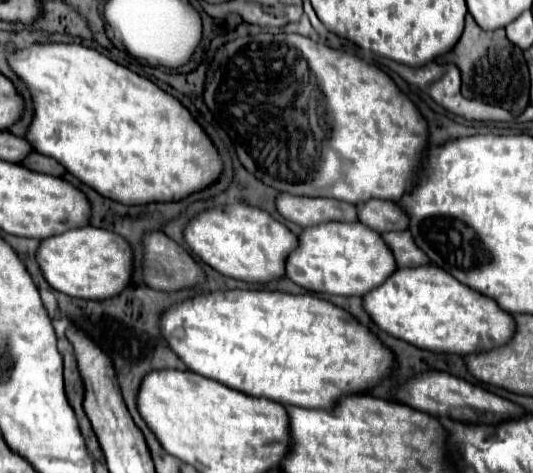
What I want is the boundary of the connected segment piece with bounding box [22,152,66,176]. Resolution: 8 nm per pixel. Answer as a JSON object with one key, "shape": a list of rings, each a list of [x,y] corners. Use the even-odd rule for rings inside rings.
{"shape":[[[32,152],[22,164],[34,172],[42,172],[42,174],[50,174],[50,176],[64,176],[66,174],[66,170],[56,160],[42,156],[38,152]]]}

